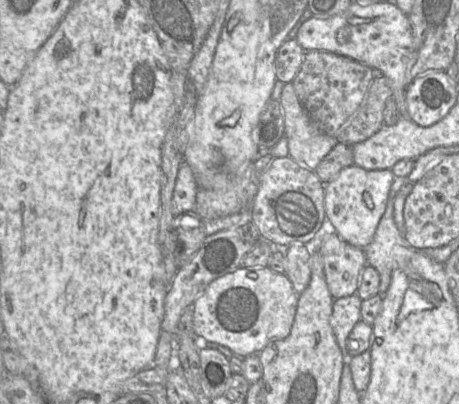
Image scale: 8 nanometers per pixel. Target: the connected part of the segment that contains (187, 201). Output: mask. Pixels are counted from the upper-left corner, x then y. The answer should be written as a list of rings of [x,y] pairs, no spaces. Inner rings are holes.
[[[182,162],[178,169],[172,197],[171,212],[174,217],[188,211],[195,211],[197,191],[198,186],[191,168]]]

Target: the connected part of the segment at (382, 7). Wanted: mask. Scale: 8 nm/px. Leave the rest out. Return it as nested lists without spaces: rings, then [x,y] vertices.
[[[352,1],[349,7],[339,14],[319,18],[312,16],[299,28],[296,40],[304,51],[321,50],[347,56],[371,68],[380,69],[388,79],[401,117],[408,117],[406,89],[412,82],[411,69],[417,59],[416,43],[412,35],[408,15],[393,1],[357,2]]]

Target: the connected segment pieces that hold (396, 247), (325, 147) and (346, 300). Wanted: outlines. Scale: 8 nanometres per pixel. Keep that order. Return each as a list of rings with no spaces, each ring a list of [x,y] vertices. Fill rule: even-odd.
[[[407,177],[393,179],[386,210],[378,223],[372,241],[363,249],[367,264],[374,267],[380,275],[379,295],[385,294],[388,290],[392,272],[399,263],[409,259],[414,252],[418,251],[397,229],[393,216],[395,196],[406,182]]]
[[[291,82],[284,84],[279,102],[284,116],[289,157],[300,166],[315,171],[320,161],[339,142],[335,136],[325,134],[315,126],[299,102]]]
[[[357,293],[334,299],[333,302],[331,326],[345,363],[350,363],[352,359],[348,356],[346,341],[354,325],[361,320],[361,303],[362,299]]]

